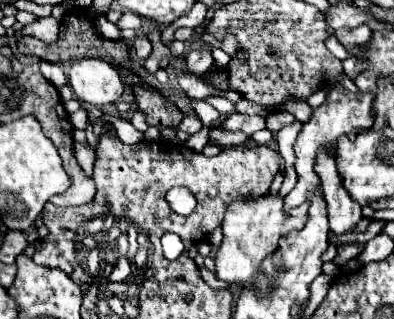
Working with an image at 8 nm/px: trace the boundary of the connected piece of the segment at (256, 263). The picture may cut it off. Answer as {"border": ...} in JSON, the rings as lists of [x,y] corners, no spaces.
{"border":[[[278,194],[274,196],[262,196],[262,198],[248,198],[248,200],[236,200],[232,202],[232,208],[228,208],[224,224],[222,224],[222,246],[216,254],[216,276],[218,280],[224,280],[228,284],[238,284],[240,288],[252,288],[258,296],[258,300],[268,298],[274,292],[274,278],[268,274],[262,274],[262,262],[264,258],[272,256],[280,248],[280,238],[284,238],[290,230],[302,228],[308,212],[308,204],[302,204],[292,210],[292,218],[286,220],[282,214],[282,198]]]}

